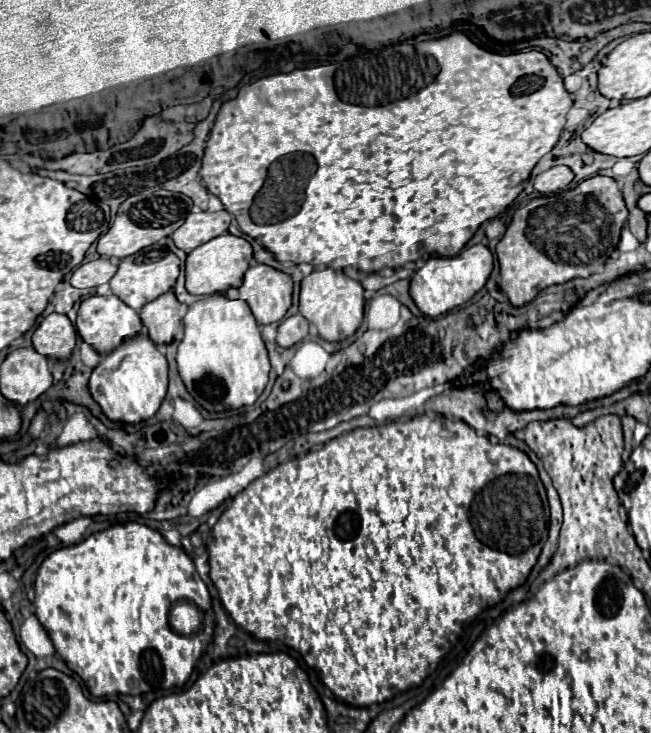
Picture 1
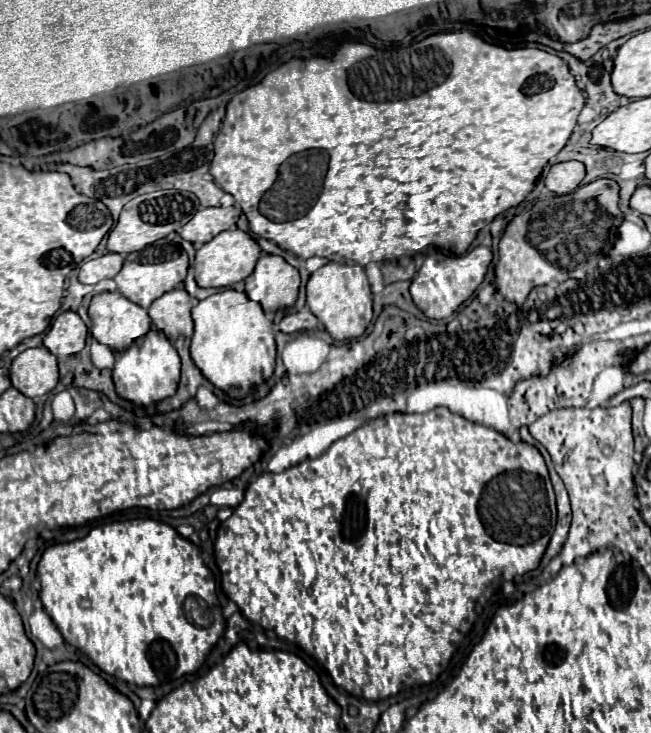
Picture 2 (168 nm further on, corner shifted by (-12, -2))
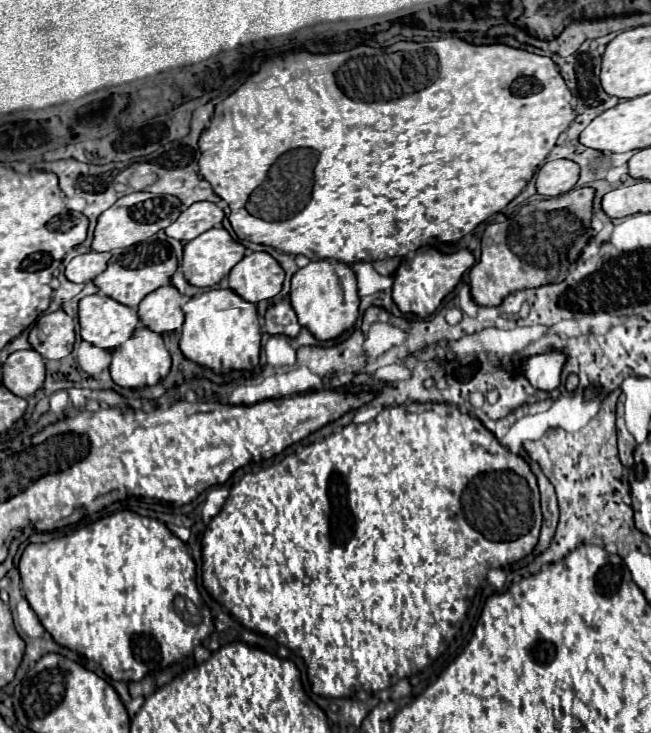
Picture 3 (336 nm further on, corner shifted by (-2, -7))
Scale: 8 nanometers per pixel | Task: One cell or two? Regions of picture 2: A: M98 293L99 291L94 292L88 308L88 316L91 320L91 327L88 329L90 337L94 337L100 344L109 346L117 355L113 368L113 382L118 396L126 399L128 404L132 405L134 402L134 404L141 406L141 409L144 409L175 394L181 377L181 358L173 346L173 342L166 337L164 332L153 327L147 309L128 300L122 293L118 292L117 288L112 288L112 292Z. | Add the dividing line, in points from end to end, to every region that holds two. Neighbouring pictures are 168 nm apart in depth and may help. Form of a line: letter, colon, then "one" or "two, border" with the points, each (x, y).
A: two, border (153, 328), (138, 337), (126, 349), (116, 354)

